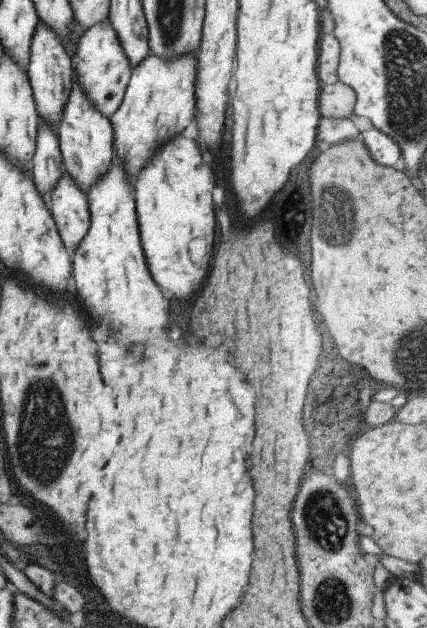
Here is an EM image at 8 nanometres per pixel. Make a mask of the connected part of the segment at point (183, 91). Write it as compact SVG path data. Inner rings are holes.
M155 53L139 61L131 72L127 89L119 109L109 118L113 127L113 145L115 146L115 158L123 167L127 177L139 177L139 171L147 165L147 155L155 151L159 145L163 145L167 139L175 137L183 132L195 118L195 81L197 81L197 53L183 53L183 57L175 57L173 61L165 61L161 57L155 57Z

